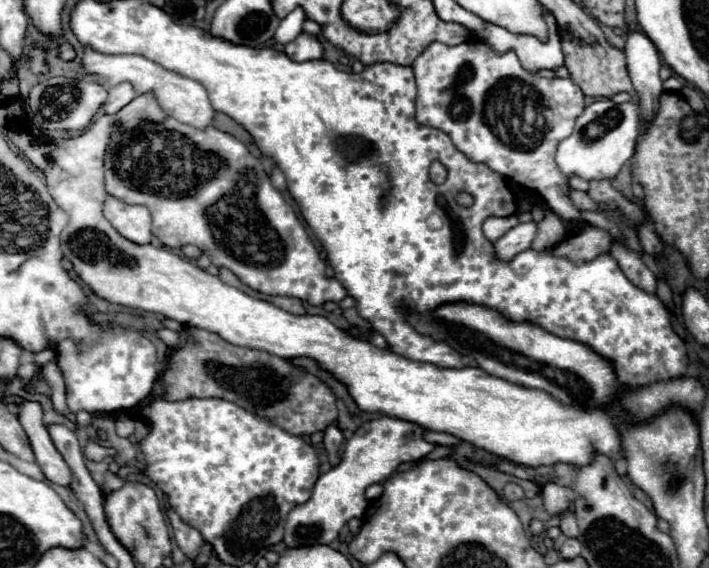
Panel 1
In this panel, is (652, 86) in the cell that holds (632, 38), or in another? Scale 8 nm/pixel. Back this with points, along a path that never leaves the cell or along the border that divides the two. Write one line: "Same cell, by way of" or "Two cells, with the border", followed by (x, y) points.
Same cell, by way of (640, 63)

